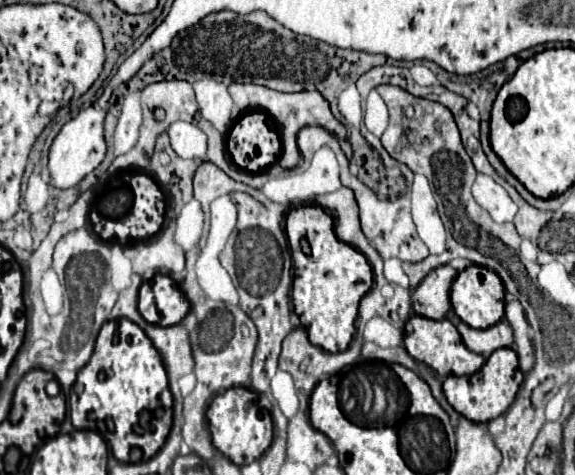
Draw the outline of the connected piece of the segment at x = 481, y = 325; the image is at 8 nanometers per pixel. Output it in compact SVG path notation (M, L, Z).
M471 265L465 271L461 271L451 289L451 303L453 303L455 313L469 327L475 327L475 329L487 329L501 321L505 313L503 297L505 297L505 287L503 287L501 277L495 271L489 271L487 267L479 267L479 265Z

